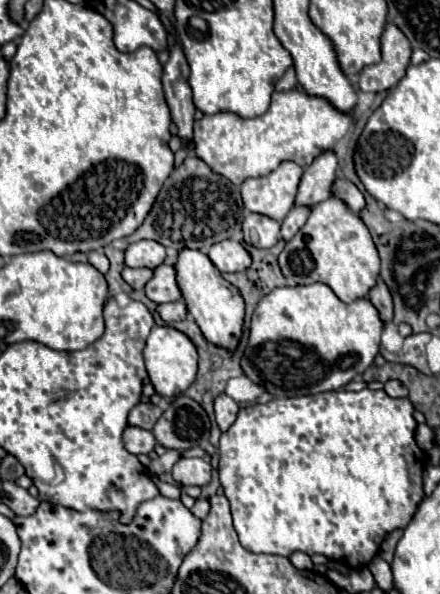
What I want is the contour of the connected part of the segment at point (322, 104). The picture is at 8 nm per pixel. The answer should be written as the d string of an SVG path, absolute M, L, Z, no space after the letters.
M297 89L283 93L275 91L271 97L271 107L259 117L241 119L233 113L217 113L195 121L195 155L213 171L227 177L233 185L241 185L249 177L271 173L283 161L309 167L321 151L333 149L351 123L351 115L339 113L321 97L309 97Z

